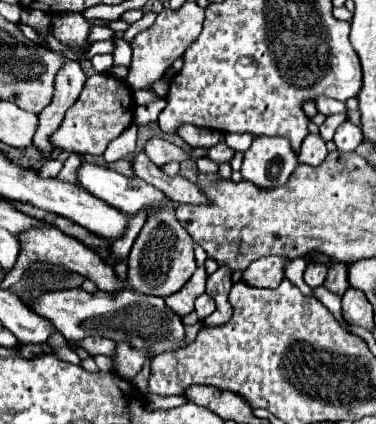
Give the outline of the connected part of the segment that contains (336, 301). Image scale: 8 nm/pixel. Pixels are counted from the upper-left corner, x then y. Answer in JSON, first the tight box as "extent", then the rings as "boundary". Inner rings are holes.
{"extent":[313,285,349,332],"boundary":[[[323,285],[314,288],[313,295],[318,300],[320,300],[324,304],[324,306],[326,306],[330,310],[330,312],[332,312],[332,314],[334,314],[334,317],[336,318],[336,320],[338,320],[338,323],[342,326],[342,328],[349,332],[346,323],[342,319],[341,297],[330,292]]]}

